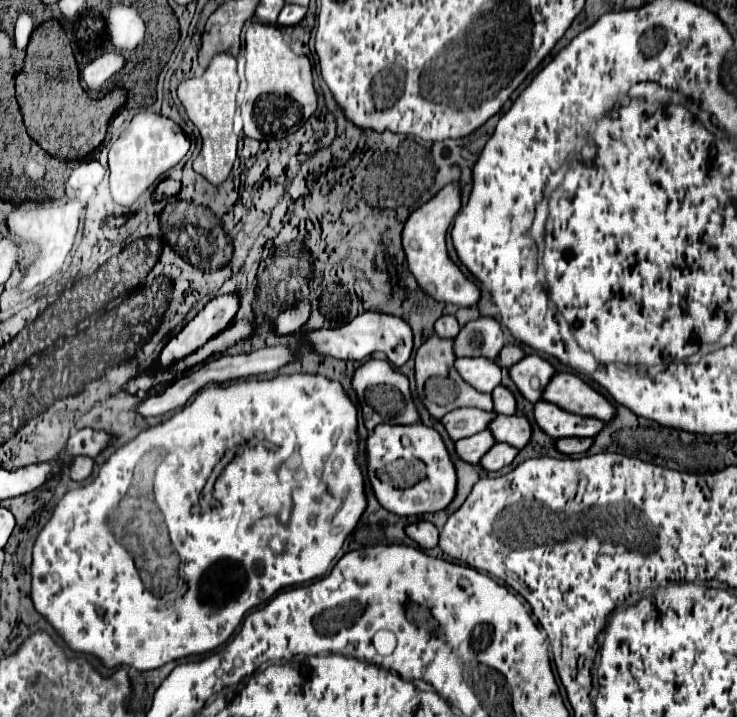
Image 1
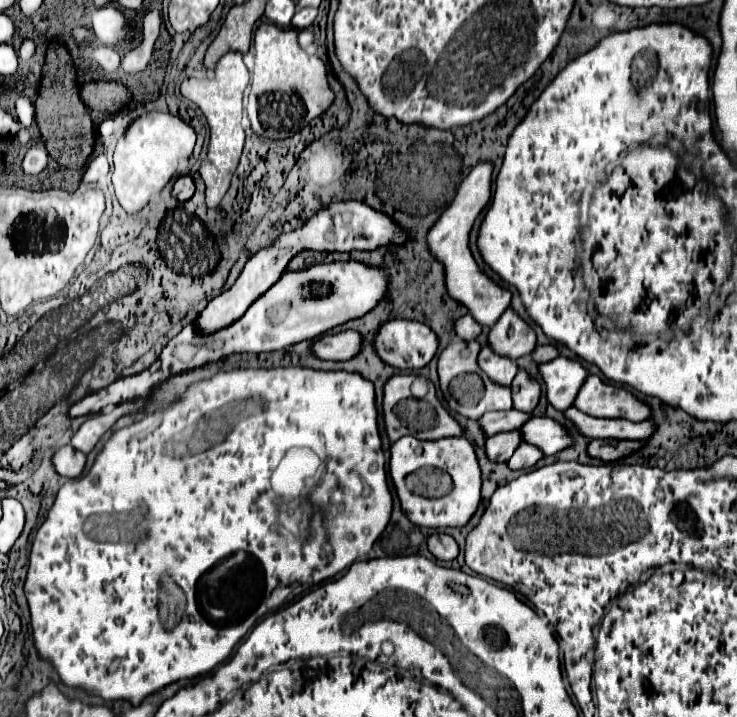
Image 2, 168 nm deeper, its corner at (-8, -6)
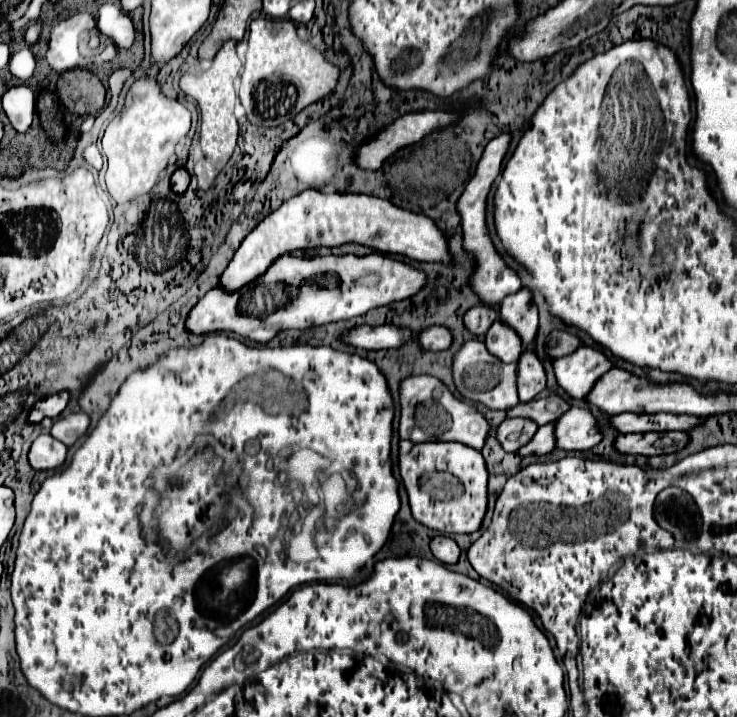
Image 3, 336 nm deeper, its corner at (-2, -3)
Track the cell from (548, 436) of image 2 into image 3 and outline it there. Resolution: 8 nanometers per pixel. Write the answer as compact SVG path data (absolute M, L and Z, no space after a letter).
M573 407L555 421L557 447L567 451L587 451L601 443L603 433L597 427L597 421L589 409Z

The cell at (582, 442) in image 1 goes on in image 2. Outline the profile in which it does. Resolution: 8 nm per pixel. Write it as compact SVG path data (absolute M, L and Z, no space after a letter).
M591 440L591 444L587 446L587 454L603 462L613 462L637 450L639 444L639 440Z

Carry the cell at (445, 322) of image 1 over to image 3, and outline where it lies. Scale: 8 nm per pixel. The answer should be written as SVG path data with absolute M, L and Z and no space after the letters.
M477 305L473 309L469 309L465 313L465 327L473 333L473 335L485 335L487 329L493 325L497 313L493 307L485 307L485 305Z

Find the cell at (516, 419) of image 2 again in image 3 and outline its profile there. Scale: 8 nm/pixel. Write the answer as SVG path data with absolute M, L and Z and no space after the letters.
M549 395L547 399L533 399L529 403L519 403L513 409L507 411L507 417L529 417L539 425L545 425L549 421L555 421L555 417L561 417L561 413L569 411L571 405L561 399L559 395Z

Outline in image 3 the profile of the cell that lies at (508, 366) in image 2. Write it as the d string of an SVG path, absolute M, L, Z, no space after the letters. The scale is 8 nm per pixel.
M499 319L491 325L485 337L485 345L489 353L499 357L503 363L515 363L517 357L523 353L521 337L517 337L515 329L509 329L509 325L501 325Z

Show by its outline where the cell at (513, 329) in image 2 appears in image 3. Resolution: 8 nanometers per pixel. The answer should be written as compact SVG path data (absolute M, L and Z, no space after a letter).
M523 287L513 295L507 295L501 303L501 321L509 323L523 339L523 345L537 333L537 305L533 303L531 289Z

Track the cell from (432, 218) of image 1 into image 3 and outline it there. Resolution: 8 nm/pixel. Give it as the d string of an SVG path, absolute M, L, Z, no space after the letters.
M501 133L499 137L495 137L493 141L489 141L489 145L485 147L483 157L481 157L477 169L475 169L473 179L467 183L467 189L463 191L463 195L457 201L457 211L459 211L461 219L463 219L463 247L465 247L465 251L471 251L475 255L475 259L477 259L477 269L471 275L471 287L481 297L481 301L485 305L497 305L497 303L503 301L503 297L507 297L511 293L517 293L521 289L519 275L505 263L503 255L497 253L495 245L491 243L491 235L489 235L487 221L485 221L487 197L489 197L489 191L491 191L493 181L501 173L501 163L503 163L503 159L507 155L509 145L511 145L509 133L507 135Z

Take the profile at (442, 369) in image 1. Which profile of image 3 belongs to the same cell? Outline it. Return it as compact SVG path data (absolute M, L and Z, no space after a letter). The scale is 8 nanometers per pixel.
M471 339L467 341L461 351L455 355L453 361L453 379L457 385L457 393L463 399L471 399L475 403L483 403L489 409L511 409L519 403L517 397L517 363L503 365L503 361L497 361L487 349L483 341Z

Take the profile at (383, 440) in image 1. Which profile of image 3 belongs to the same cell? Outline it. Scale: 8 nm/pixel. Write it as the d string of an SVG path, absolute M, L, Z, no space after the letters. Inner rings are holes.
M401 441L401 443L399 443L399 471L401 471L401 479L403 479L403 483L405 483L405 489L407 489L407 493L409 493L409 503L411 503L411 511L413 511L413 517L415 517L419 523L423 523L423 525L425 525L425 527L429 527L429 529L435 529L435 531L439 531L439 533L449 533L449 535L453 535L453 533L471 535L471 533L475 533L475 531L481 527L481 523L483 523L483 519L485 519L485 513L487 513L487 479L489 479L489 473L487 473L487 465L485 465L485 459L483 459L483 455L481 455L479 451L475 451L475 449L467 447L467 445L461 445L461 443L437 443L437 441L435 441L435 443L411 443L411 441ZM423 475L425 475L425 477L429 475L429 489L427 489L427 487L423 487Z

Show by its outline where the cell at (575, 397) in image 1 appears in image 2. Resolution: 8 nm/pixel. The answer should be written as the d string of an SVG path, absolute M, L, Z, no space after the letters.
M589 376L575 398L575 408L595 418L625 418L641 422L649 418L647 404L613 384L603 384L599 376Z

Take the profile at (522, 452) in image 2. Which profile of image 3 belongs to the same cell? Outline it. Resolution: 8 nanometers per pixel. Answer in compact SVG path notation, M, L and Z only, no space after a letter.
M547 423L537 429L533 441L521 447L519 453L521 455L545 455L545 453L551 453L553 449L555 449L555 423Z

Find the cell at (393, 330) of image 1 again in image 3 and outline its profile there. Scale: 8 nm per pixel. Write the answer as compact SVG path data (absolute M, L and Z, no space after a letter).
M429 327L425 331L421 331L419 341L425 349L431 351L445 351L451 347L453 343L453 333L447 327Z

